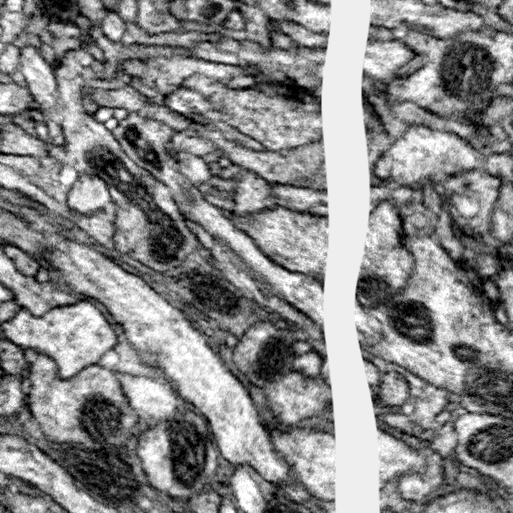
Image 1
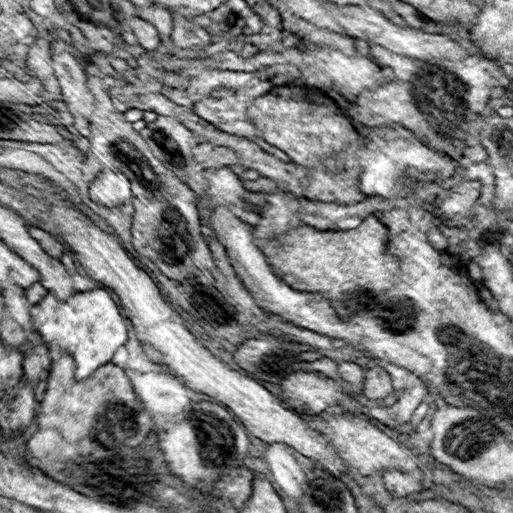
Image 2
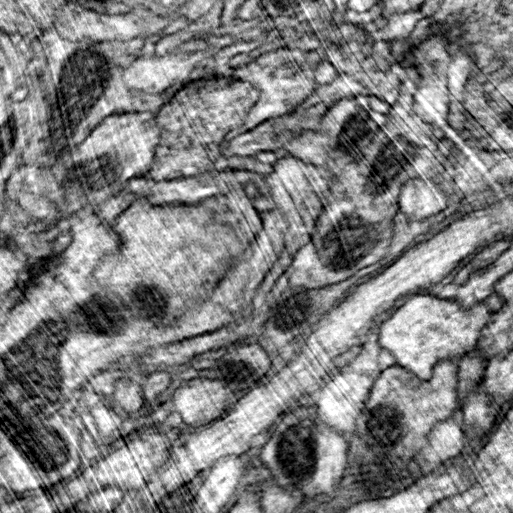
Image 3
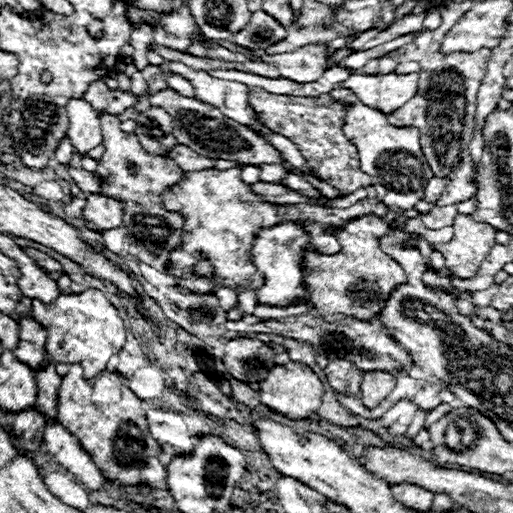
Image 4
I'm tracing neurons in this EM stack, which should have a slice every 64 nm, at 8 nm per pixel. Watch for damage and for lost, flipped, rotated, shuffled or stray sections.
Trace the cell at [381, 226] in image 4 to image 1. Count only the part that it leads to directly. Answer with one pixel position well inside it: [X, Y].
[369, 252]

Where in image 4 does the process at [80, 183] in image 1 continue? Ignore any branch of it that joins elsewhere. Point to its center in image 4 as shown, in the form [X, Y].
[105, 212]

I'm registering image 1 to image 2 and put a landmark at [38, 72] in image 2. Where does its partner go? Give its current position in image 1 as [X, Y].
[9, 79]

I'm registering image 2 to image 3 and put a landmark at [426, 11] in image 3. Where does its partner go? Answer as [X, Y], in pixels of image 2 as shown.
[72, 18]

